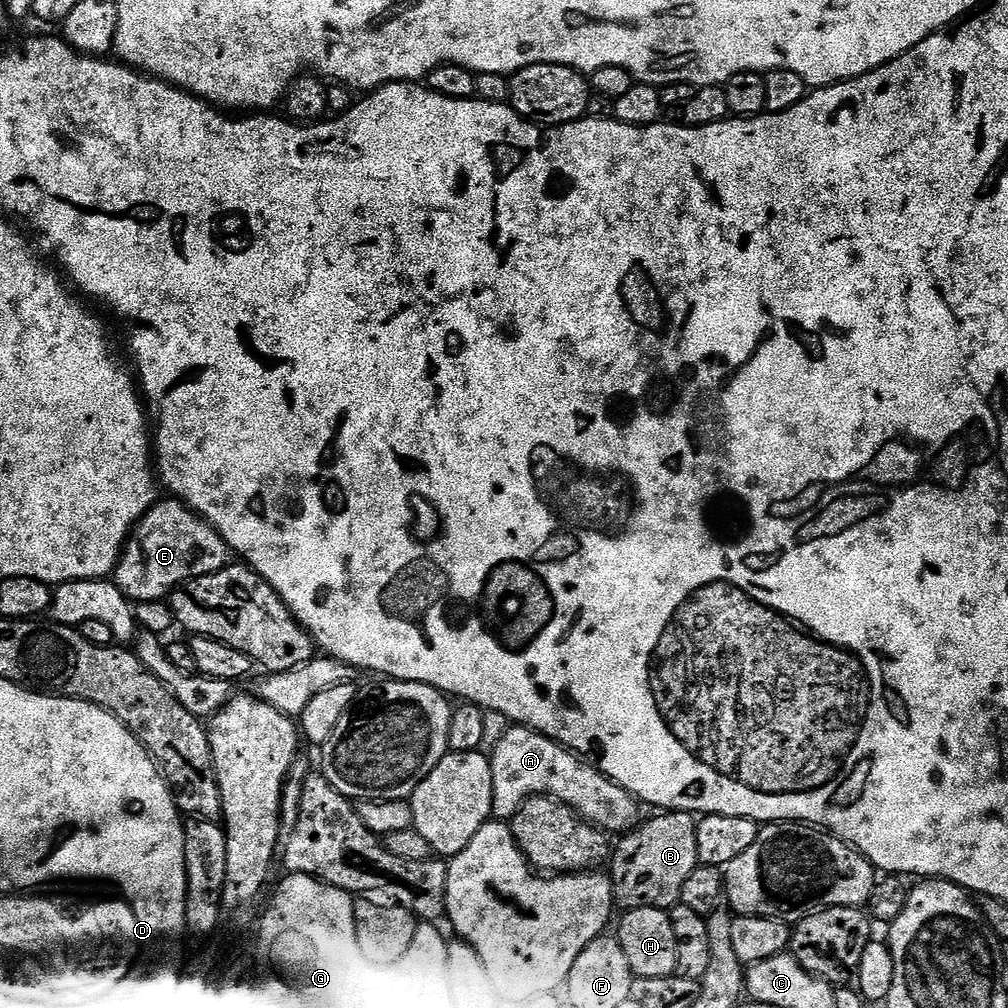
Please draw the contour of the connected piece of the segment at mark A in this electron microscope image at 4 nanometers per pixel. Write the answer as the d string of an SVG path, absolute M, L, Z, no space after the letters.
M509 727L493 749L490 759L494 782L492 814L497 821L511 821L522 802L532 796L545 795L563 800L578 815L609 834L623 834L637 823L636 815L641 805L632 793L615 784L595 763L587 764L583 755L564 747L549 736L543 736L533 728Z

